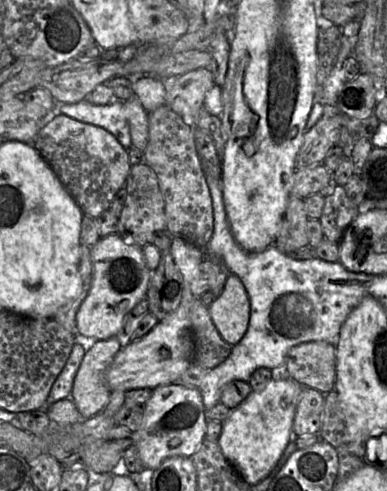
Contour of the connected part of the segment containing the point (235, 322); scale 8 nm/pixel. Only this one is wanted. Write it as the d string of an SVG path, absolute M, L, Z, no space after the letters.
M228 275L221 294L208 309L223 340L232 346L239 343L248 328L250 302L244 285L236 275Z

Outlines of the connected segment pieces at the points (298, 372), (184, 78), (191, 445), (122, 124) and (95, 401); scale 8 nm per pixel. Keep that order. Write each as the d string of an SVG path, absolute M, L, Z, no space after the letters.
M305 342L291 347L284 361L288 376L303 387L327 394L335 387L336 349L325 342Z
M209 68L188 71L166 83L166 104L195 126L196 115L204 106L206 93L215 85Z
M173 383L153 389L144 406L141 426L133 432L133 444L144 468L155 470L165 459L173 456L192 457L206 436L207 423L198 388Z
M88 99L75 104L59 104L58 113L103 128L127 151L132 147L125 105L120 100L114 100L107 105L95 105Z
M119 334L90 343L70 395L82 418L87 419L101 413L107 405L112 392L106 379L107 370L118 351L129 342L128 337Z

